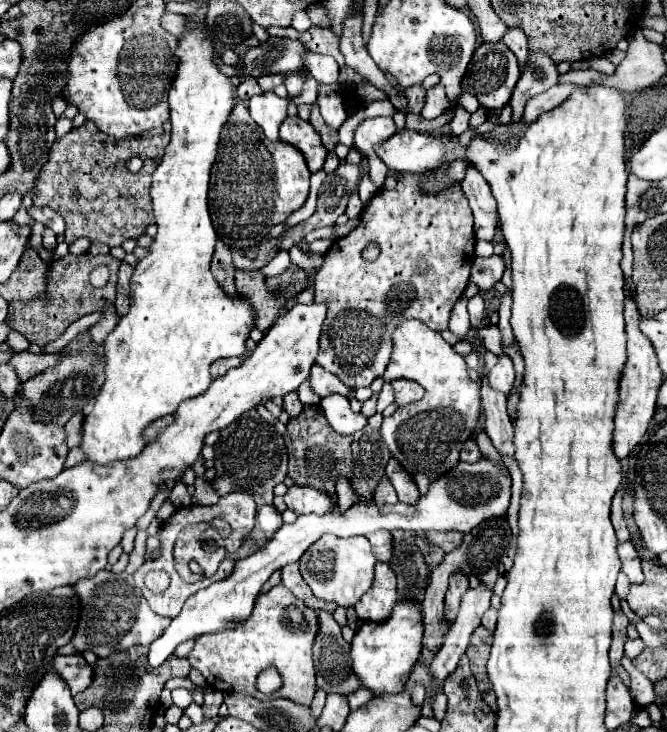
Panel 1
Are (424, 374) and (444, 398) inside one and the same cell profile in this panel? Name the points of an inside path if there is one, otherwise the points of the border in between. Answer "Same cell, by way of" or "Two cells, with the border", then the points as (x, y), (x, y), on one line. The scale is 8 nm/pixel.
Same cell, by way of (437, 386)

